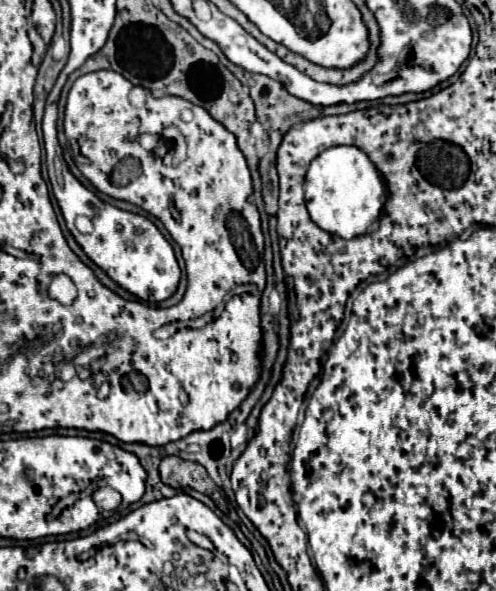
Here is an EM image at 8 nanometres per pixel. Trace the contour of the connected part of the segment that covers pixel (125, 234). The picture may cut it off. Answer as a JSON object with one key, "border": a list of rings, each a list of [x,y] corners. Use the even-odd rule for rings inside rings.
{"border":[[[67,170],[67,172],[68,177],[64,177],[64,185],[53,185],[53,189],[61,189],[61,191],[55,191],[55,199],[65,217],[67,229],[73,233],[75,241],[81,245],[87,257],[95,265],[99,265],[117,285],[121,285],[123,289],[127,289],[129,293],[133,293],[143,301],[159,303],[171,297],[179,285],[181,269],[173,255],[173,247],[161,235],[161,231],[149,219],[137,213],[121,211],[109,203],[103,203],[93,191],[83,187],[70,171]],[[77,215],[85,215],[91,219],[95,227],[91,235],[81,235],[75,229],[73,223]]]}

